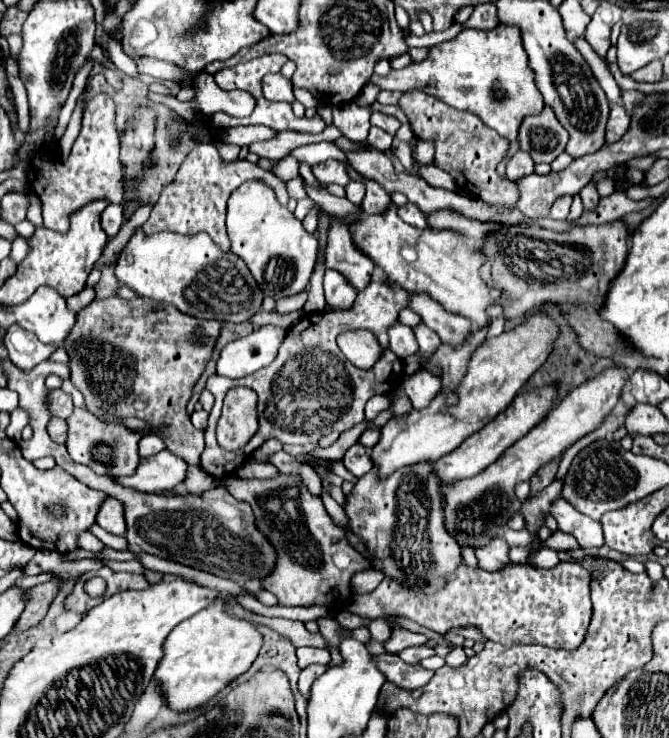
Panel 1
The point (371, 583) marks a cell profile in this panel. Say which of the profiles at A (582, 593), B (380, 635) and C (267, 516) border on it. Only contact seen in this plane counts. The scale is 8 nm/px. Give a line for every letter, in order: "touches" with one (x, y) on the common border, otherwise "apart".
A: touches (370, 591)
B: apart
C: touches (352, 576)

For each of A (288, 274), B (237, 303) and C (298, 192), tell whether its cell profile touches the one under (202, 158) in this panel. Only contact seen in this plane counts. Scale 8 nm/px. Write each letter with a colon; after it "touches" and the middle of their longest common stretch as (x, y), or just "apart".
A: touches (236, 189)
B: touches (187, 235)
C: touches (287, 191)

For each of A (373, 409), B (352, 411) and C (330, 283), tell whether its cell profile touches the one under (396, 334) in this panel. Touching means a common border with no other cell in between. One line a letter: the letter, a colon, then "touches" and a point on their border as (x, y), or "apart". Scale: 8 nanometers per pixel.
A: apart
B: touches (388, 342)
C: apart

